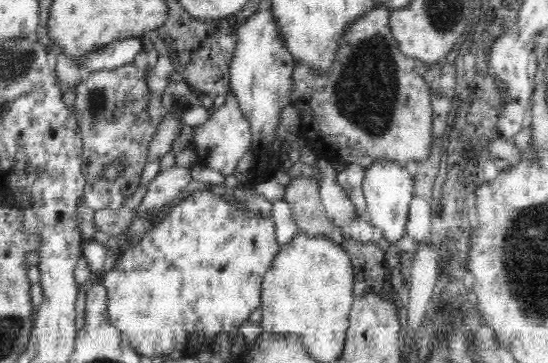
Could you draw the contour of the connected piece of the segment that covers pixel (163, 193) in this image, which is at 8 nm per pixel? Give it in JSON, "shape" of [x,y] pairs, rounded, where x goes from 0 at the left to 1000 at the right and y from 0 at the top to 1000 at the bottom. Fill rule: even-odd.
{"shape":[[[323,457],[292,471],[270,507],[268,526],[250,573],[250,598],[272,595],[272,576],[299,567],[349,501],[349,463]]]}

